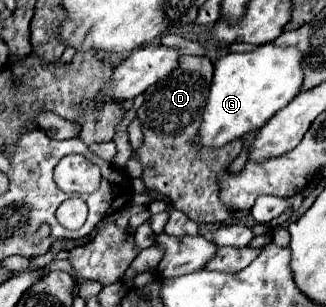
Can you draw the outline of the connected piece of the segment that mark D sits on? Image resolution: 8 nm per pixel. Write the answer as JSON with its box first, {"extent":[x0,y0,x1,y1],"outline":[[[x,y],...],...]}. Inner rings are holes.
{"extent":[134,56,242,222],"outline":[[[182,56],[178,60],[178,68],[144,92],[144,104],[136,110],[144,134],[144,140],[136,150],[136,158],[144,170],[142,182],[146,190],[144,194],[134,194],[134,204],[148,206],[154,200],[150,194],[154,190],[160,196],[170,198],[174,208],[184,212],[190,220],[222,222],[234,218],[234,210],[230,206],[222,206],[222,200],[218,198],[216,180],[218,174],[222,174],[222,170],[242,152],[242,140],[234,140],[222,148],[198,148],[192,144],[202,122],[212,72],[214,66],[210,58]]]}

